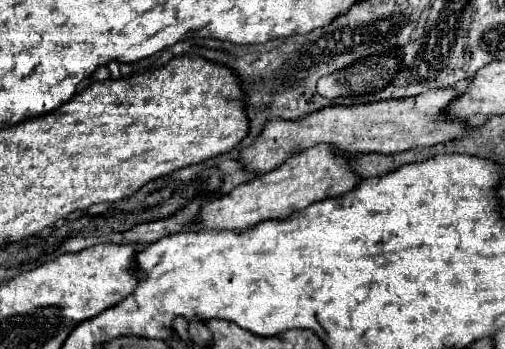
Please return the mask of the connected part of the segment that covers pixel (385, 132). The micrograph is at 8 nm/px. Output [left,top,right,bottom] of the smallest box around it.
[239,88,465,174]

